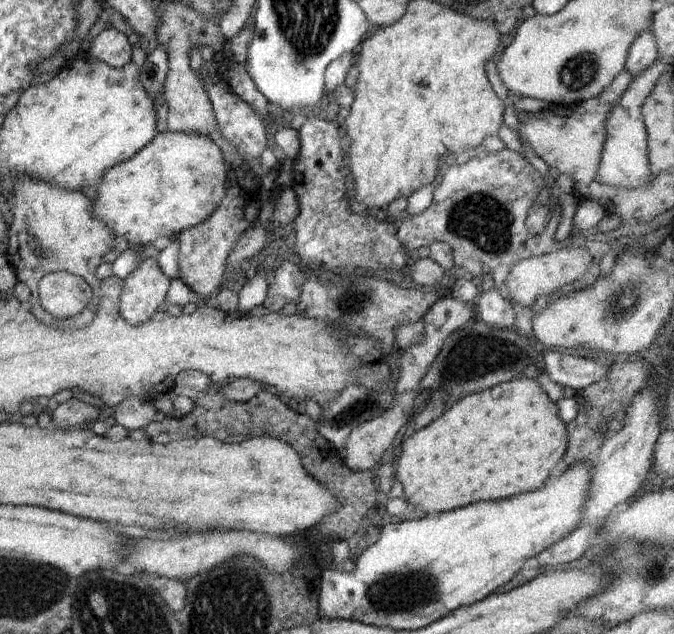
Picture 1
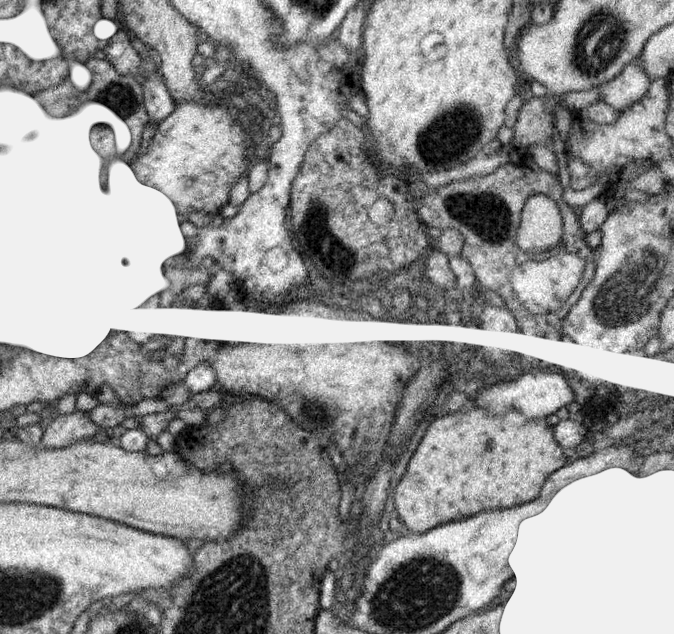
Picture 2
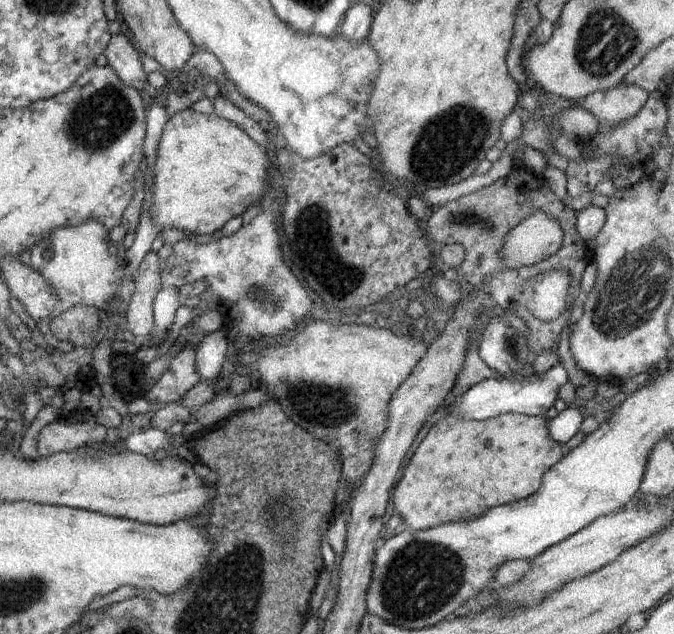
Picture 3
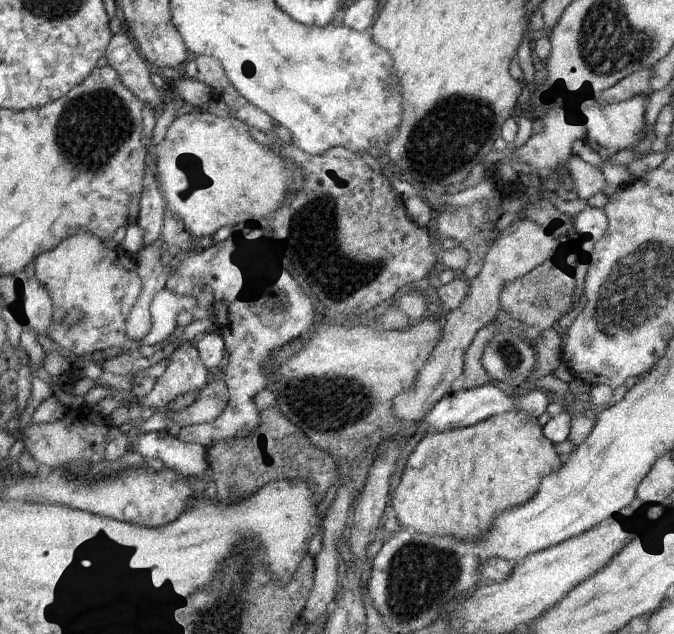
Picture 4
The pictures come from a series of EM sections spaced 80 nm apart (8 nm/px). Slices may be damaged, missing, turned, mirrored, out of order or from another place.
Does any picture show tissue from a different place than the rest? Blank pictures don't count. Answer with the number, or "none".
none

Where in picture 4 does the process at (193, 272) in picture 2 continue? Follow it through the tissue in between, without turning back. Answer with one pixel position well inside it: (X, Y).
(166, 307)

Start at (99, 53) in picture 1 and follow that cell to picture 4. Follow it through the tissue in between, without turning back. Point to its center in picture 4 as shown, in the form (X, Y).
(132, 68)

